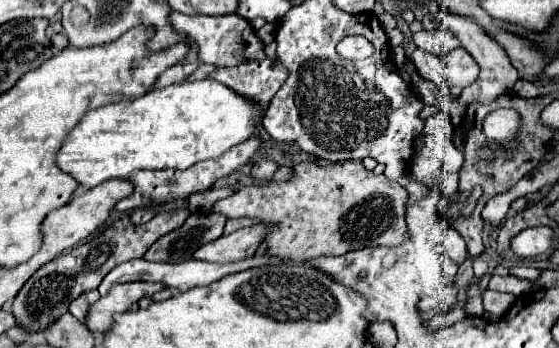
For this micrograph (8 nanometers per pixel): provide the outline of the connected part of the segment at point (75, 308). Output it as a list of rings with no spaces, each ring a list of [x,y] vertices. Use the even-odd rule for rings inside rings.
[[[90,290],[82,296],[78,296],[72,304],[70,304],[70,312],[80,320],[80,322],[86,322],[86,314],[88,314],[88,308],[100,298],[98,290]]]

